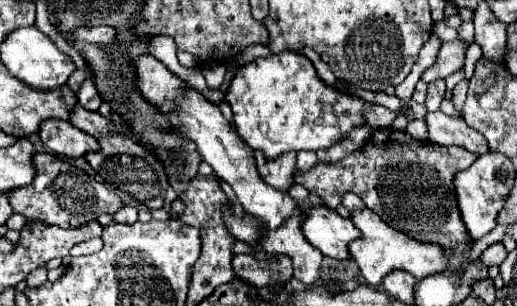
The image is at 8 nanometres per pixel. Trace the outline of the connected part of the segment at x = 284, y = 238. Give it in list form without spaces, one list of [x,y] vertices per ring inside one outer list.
[[[296,210],[296,214],[290,216],[288,222],[284,222],[278,230],[268,232],[266,237],[260,240],[260,248],[266,254],[284,252],[286,256],[290,256],[294,264],[294,278],[310,286],[320,278],[320,264],[324,256],[320,250],[314,250],[310,242],[306,242],[300,222],[302,212]]]

